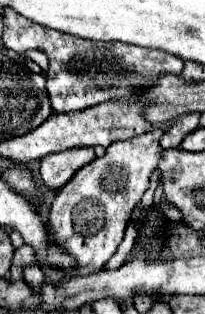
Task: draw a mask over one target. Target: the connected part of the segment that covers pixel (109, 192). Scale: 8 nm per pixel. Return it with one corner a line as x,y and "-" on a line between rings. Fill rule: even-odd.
155,129
134,140
110,144
102,158
96,158
84,166
84,170
78,170
72,182
68,182
56,194
48,214
50,232
58,246
76,258
78,266
74,270
44,270
48,272
50,282
60,282
62,278
80,274
94,274
110,260
110,256
114,256
118,244
124,238
130,214
140,202
142,194
148,190
150,174
158,168
162,152
158,142
163,134
163,130

